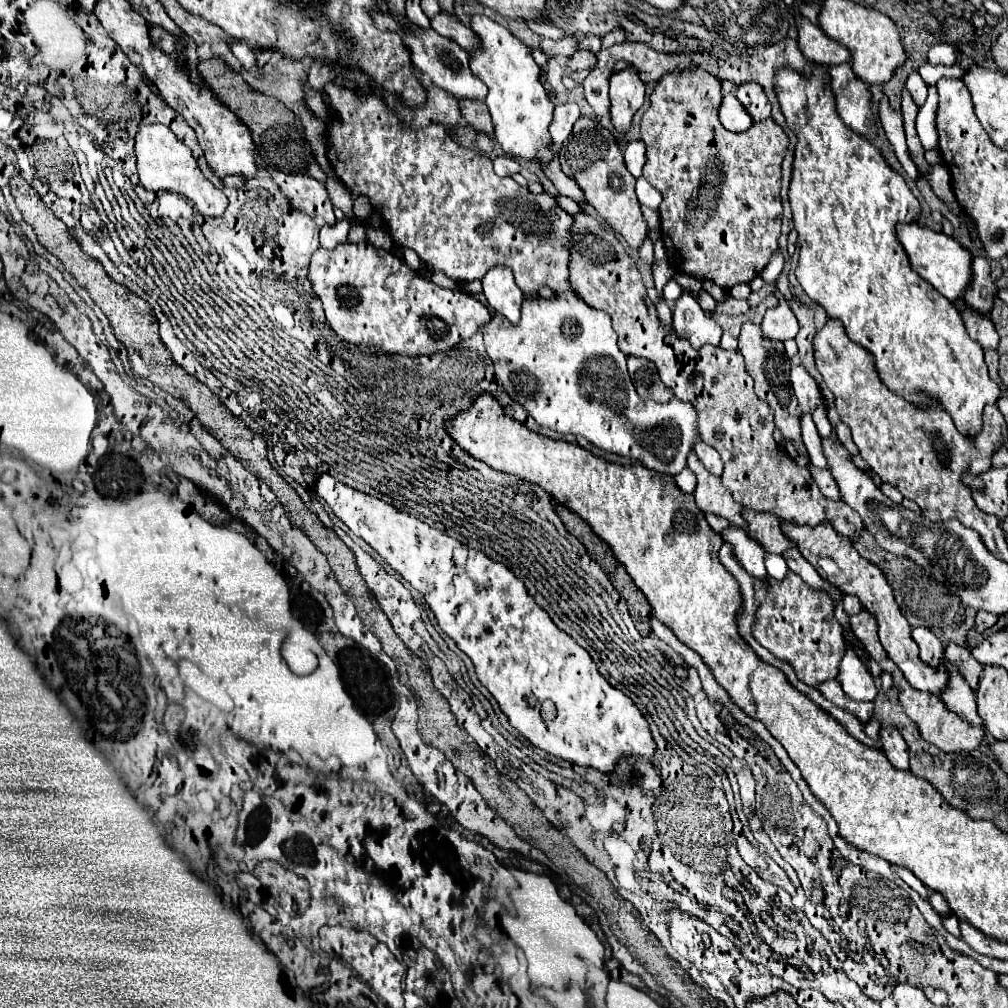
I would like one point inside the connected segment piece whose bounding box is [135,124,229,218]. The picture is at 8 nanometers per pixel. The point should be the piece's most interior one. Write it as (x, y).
(164, 163)

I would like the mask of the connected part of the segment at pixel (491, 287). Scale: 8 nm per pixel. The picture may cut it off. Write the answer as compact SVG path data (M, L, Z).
M497 266L489 270L481 282L483 282L483 294L487 298L487 304L497 314L503 314L511 324L515 324L519 320L523 292L517 288L511 270Z

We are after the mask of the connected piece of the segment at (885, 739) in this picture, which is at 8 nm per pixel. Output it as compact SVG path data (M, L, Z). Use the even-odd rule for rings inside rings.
M885 726L881 728L879 736L881 736L881 748L885 756L889 758L889 762L899 770L907 770L909 768L909 748L901 732L895 726Z

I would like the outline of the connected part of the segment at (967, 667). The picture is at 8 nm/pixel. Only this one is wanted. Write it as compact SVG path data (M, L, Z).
M949 642L945 646L945 660L965 678L965 682L971 686L971 690L977 690L977 682L979 682L983 666L971 656L969 648Z

